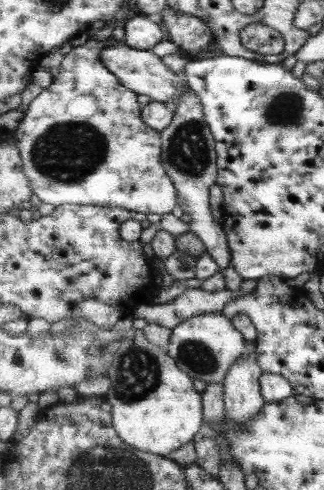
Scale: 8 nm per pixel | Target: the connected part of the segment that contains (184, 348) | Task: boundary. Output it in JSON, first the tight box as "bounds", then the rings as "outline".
{"bounds":[167,313,248,385],"outline":[[[203,313],[175,327],[167,350],[176,359],[181,371],[203,380],[207,385],[224,385],[228,373],[248,350],[248,341],[223,313]]]}

